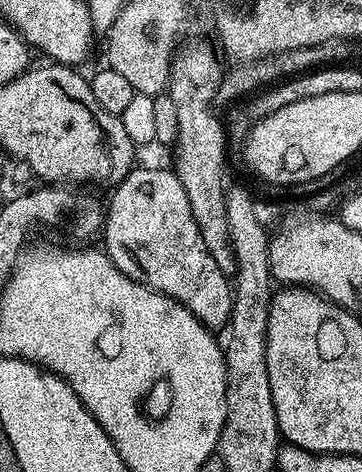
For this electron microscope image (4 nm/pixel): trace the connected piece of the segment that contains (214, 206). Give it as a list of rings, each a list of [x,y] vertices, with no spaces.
[[[191,43],[185,46],[178,46],[174,54],[167,88],[171,101],[175,101],[175,117],[179,121],[175,170],[187,193],[187,201],[191,201],[191,217],[195,217],[195,225],[199,225],[207,253],[211,253],[215,265],[219,265],[225,275],[233,277],[237,274],[237,262],[235,249],[231,245],[231,225],[227,225],[227,187],[221,184],[221,174],[225,171],[225,131],[209,108],[217,99],[223,70],[217,60],[218,52],[213,52],[207,44]]]

